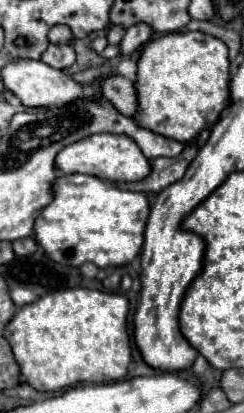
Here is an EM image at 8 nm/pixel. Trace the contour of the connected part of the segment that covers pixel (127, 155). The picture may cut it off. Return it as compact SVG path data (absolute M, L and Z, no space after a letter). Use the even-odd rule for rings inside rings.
M92 134L80 142L74 142L74 146L66 146L56 156L56 170L60 174L90 174L98 178L106 178L110 182L136 182L148 176L150 172L150 160L142 154L138 144L128 136L116 136L116 134Z

